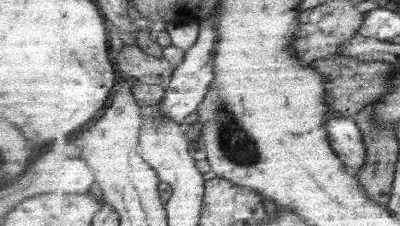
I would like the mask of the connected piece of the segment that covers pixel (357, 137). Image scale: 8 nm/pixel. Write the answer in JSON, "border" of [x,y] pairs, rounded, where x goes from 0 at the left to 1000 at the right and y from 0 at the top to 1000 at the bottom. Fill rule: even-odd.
{"border":[[[835,509],[815,566],[825,646],[870,743],[895,757],[918,721],[913,606],[890,518]]]}

